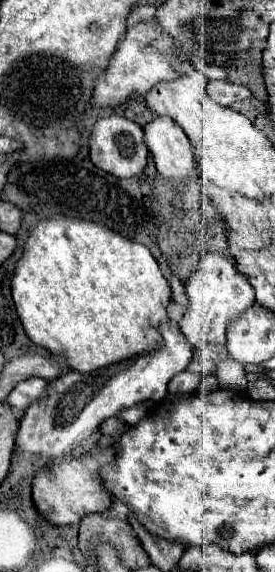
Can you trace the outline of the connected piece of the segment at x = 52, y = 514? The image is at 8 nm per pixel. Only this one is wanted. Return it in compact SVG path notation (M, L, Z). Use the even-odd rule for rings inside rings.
M114 447L106 449L96 449L78 461L62 461L54 463L44 475L34 477L32 481L32 501L40 515L50 523L50 525L72 525L80 523L82 517L90 513L102 513L112 507L112 493L104 487L100 469L108 463L114 463L116 451Z

